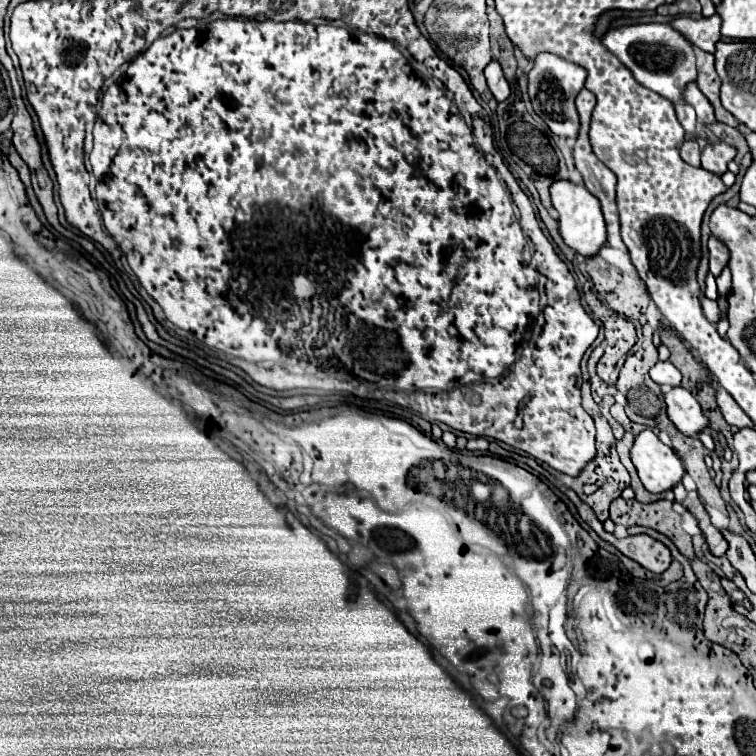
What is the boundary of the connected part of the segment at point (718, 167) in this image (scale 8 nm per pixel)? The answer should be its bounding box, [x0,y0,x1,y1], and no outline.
[702,143,736,173]

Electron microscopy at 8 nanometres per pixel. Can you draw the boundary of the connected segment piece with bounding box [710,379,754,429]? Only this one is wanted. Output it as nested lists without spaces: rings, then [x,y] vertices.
[[[712,379],[710,385],[712,385],[714,391],[716,391],[718,409],[722,411],[724,419],[726,419],[730,425],[734,425],[734,427],[738,427],[738,429],[742,429],[742,427],[754,427],[754,423],[750,421],[750,417],[740,409],[740,405],[736,405],[736,401],[732,399],[732,395],[728,395],[728,391],[724,391],[724,389],[720,387],[720,383],[716,383],[716,379]]]

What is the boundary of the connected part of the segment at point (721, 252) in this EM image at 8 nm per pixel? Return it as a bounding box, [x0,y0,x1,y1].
[708,239,728,277]

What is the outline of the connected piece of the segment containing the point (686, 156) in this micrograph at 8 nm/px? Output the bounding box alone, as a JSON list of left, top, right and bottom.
[680,139,700,167]

